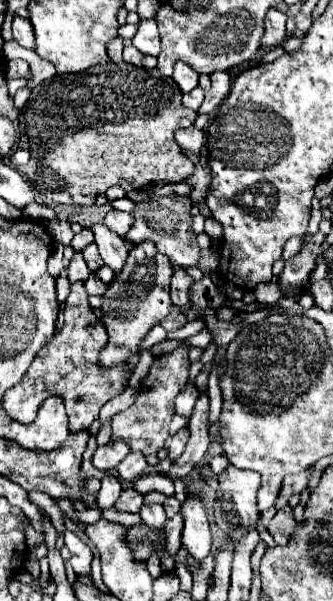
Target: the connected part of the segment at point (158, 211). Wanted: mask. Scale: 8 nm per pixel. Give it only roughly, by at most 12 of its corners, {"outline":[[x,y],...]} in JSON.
{"outline":[[150,197],[132,209],[130,245],[152,241],[174,267],[200,259],[192,199]]}

